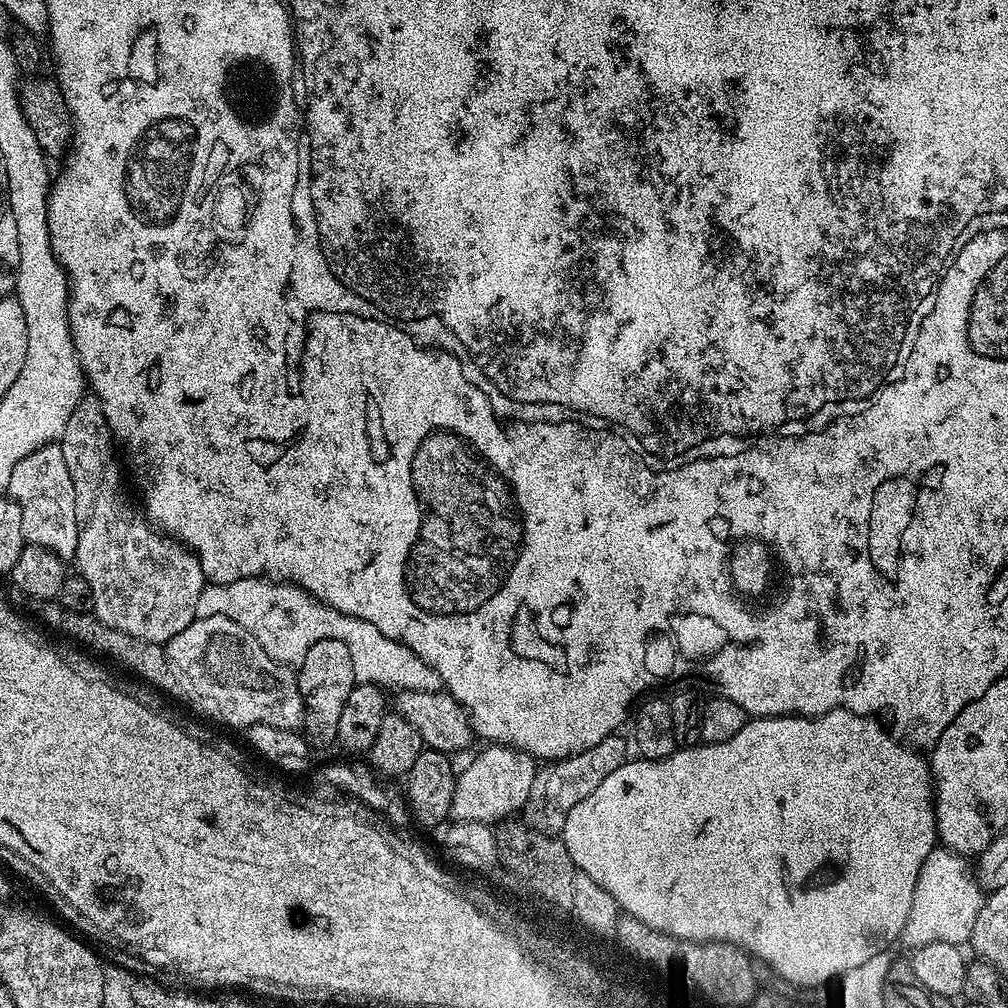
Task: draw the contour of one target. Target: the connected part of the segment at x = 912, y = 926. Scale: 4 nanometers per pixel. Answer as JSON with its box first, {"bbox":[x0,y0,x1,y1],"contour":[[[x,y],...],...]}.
{"bbox":[901,846,985,950],"contour":[[[937,846],[926,856],[914,886],[910,914],[903,927],[901,941],[915,950],[930,942],[965,945],[972,937],[974,922],[985,902],[983,889],[971,874],[967,861],[959,853]]]}

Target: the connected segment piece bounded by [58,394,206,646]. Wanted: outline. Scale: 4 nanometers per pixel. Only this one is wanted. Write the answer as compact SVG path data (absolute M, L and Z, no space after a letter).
M91 394L85 395L76 403L74 410L70 414L70 422L66 422L66 430L61 434L58 443L62 450L62 458L66 458L66 466L70 469L70 482L74 482L74 514L78 522L78 546L76 547L74 564L80 567L80 576L88 583L88 592L92 595L91 611L106 626L121 631L122 634L130 634L133 638L161 646L167 644L170 638L174 638L174 634L182 634L182 630L186 630L186 626L190 626L190 622L198 619L196 614L198 598L202 598L202 590L206 587L206 577L198 558L194 552L185 548L180 541L157 531L150 523L149 517L145 516L137 505L136 508L132 505L132 500L128 497L127 490L124 489L125 473L122 471L122 464L118 459L118 448L112 438L112 428L106 422L106 414L102 410L100 401L95 396Z

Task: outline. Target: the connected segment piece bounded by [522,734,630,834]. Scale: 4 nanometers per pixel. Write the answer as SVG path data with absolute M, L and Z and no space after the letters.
M613 734L602 738L598 746L590 746L590 750L582 750L582 754L576 754L565 760L548 762L537 771L534 778L534 786L530 786L530 798L526 798L522 809L522 819L524 823L539 832L549 834L560 834L564 831L564 823L582 798L586 794L593 792L602 781L609 775L618 770L618 766L628 763L630 753L624 745L624 740L620 734Z

